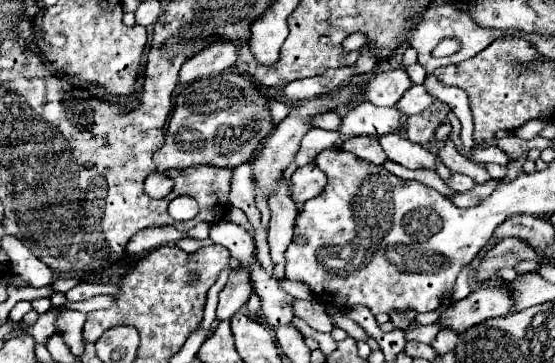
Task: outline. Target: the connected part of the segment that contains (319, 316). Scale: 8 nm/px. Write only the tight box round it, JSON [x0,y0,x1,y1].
[293,299,333,333]

